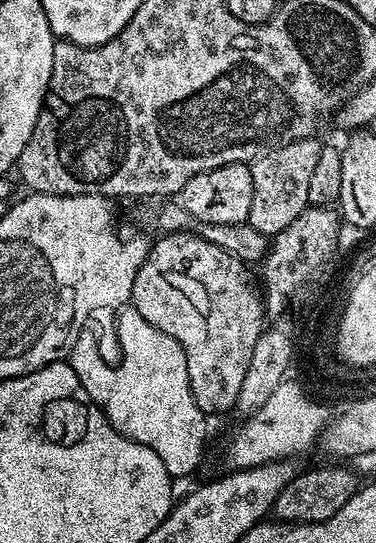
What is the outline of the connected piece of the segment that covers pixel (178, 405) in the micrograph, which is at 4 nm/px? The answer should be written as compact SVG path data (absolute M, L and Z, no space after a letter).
M122 307L116 316L117 344L121 347L121 361L117 365L108 364L101 357L101 348L90 334L75 342L67 363L75 370L79 382L83 382L83 390L91 394L105 417L123 435L155 450L170 476L189 476L200 466L205 452L207 414L191 394L183 346L171 334L151 326L135 307Z

